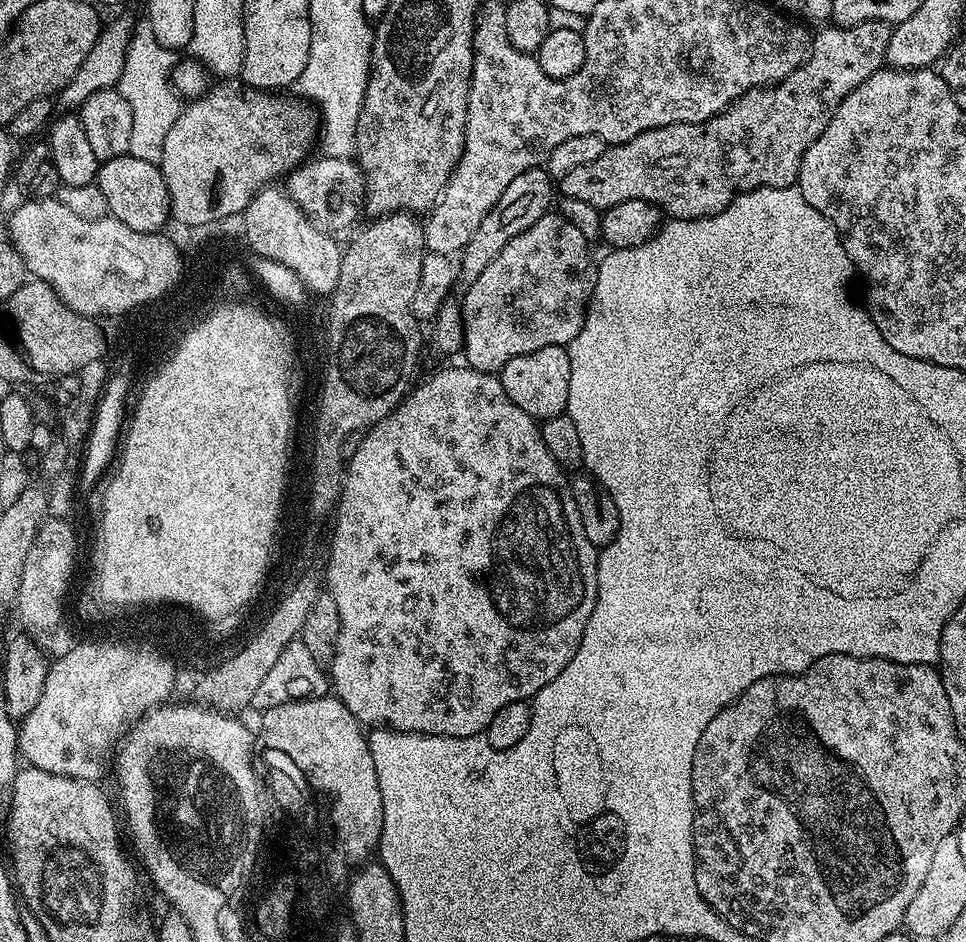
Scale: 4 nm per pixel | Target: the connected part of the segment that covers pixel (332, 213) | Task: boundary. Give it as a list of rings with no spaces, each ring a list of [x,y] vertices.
[[[321,155],[319,159],[309,159],[300,167],[292,169],[286,180],[286,191],[292,201],[308,215],[309,220],[327,236],[347,237],[361,223],[360,216],[364,212],[366,195],[364,175],[355,159],[325,155]]]

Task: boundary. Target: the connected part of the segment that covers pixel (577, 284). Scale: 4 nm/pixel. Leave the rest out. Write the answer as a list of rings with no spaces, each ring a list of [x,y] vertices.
[[[549,214],[538,218],[530,230],[522,230],[518,238],[510,238],[502,246],[502,254],[478,274],[476,281],[467,285],[462,311],[464,314],[464,346],[467,367],[478,372],[499,373],[500,369],[522,354],[542,350],[542,346],[567,346],[580,332],[584,324],[584,313],[592,299],[594,263],[588,253],[588,240],[576,224],[571,224],[564,216]]]

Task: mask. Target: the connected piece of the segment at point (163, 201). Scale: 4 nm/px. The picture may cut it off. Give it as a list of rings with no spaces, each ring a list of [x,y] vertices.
[[[119,156],[103,161],[97,172],[95,183],[102,190],[102,198],[106,198],[108,212],[118,222],[130,226],[130,230],[138,230],[149,234],[161,231],[164,223],[169,223],[168,187],[159,164],[142,162],[142,158]]]

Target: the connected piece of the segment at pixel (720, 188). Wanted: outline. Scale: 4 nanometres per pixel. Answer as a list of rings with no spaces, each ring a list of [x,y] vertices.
[[[867,20],[861,24],[831,27],[824,28],[817,36],[815,33],[811,37],[808,59],[803,64],[798,65],[784,80],[777,80],[775,84],[770,84],[762,88],[751,88],[749,92],[738,97],[733,104],[729,104],[718,115],[712,116],[708,120],[703,120],[697,124],[671,124],[670,126],[662,126],[654,130],[646,130],[626,142],[605,147],[604,152],[598,154],[598,158],[594,158],[594,162],[586,162],[586,166],[578,166],[576,169],[570,170],[570,174],[559,177],[559,195],[561,192],[566,199],[577,200],[578,203],[585,204],[588,208],[597,208],[597,210],[613,208],[614,206],[618,206],[618,202],[641,200],[647,204],[652,204],[655,208],[659,208],[661,213],[667,214],[671,219],[701,220],[703,216],[713,216],[721,212],[726,206],[730,206],[730,202],[734,202],[741,192],[753,192],[756,188],[793,187],[797,183],[800,174],[800,163],[806,154],[806,150],[820,137],[822,130],[826,130],[826,126],[830,122],[833,114],[838,110],[838,106],[842,106],[842,102],[846,97],[855,88],[862,86],[862,82],[866,82],[866,78],[870,78],[875,72],[879,72],[881,68],[885,67],[893,30],[893,25],[886,23],[884,20]]]

